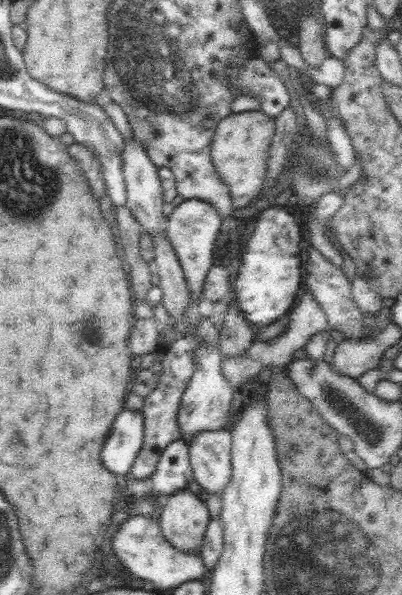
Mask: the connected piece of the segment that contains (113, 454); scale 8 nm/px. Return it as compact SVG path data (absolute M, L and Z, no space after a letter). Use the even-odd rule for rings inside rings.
M129 409L123 410L111 426L111 434L103 446L101 458L103 465L121 480L130 476L131 467L143 446L143 430L143 411Z

